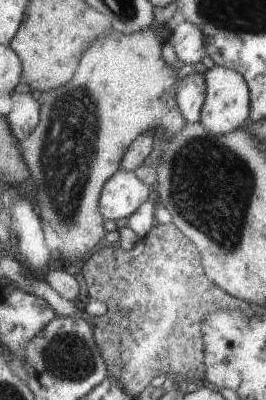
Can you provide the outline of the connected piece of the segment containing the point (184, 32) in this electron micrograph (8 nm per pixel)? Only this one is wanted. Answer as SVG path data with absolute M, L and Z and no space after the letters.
M185 21L171 31L167 42L174 46L178 61L186 65L195 65L207 57L208 40L201 29Z

